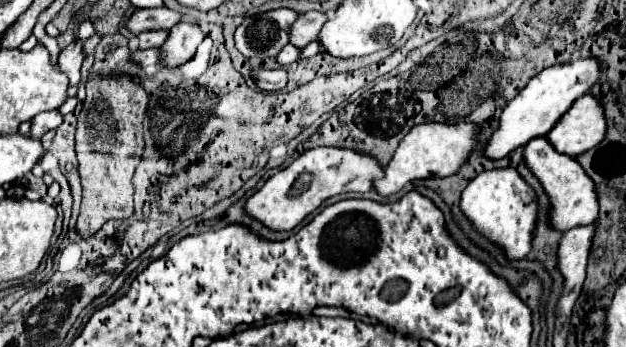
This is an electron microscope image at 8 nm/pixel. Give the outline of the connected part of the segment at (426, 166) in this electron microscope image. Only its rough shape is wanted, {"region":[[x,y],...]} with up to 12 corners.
{"region":[[473,123],[415,125],[373,189],[459,171],[477,141]]}

